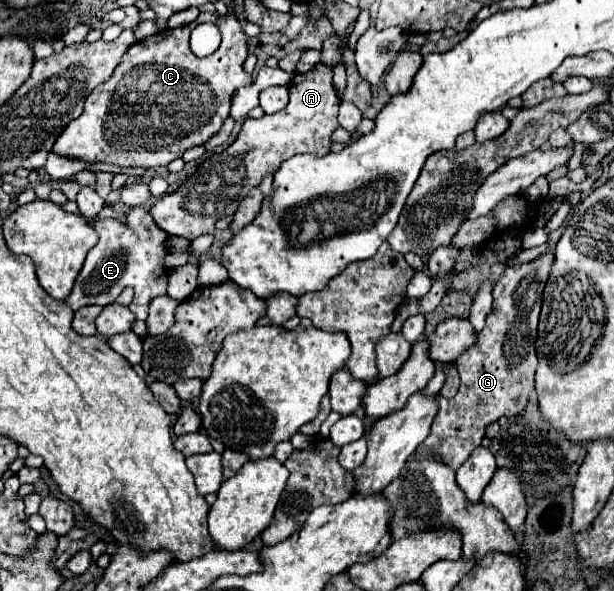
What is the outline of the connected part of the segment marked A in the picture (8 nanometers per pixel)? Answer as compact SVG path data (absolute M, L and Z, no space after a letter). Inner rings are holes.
M319 62L309 72L297 74L289 84L289 103L281 112L263 116L261 120L245 118L237 140L229 148L209 156L179 190L163 196L151 206L155 224L167 234L187 240L209 234L219 218L233 214L243 196L259 186L265 174L275 174L287 158L307 152L327 156L331 152L331 134L339 128L339 104L341 98L333 86L333 68Z

